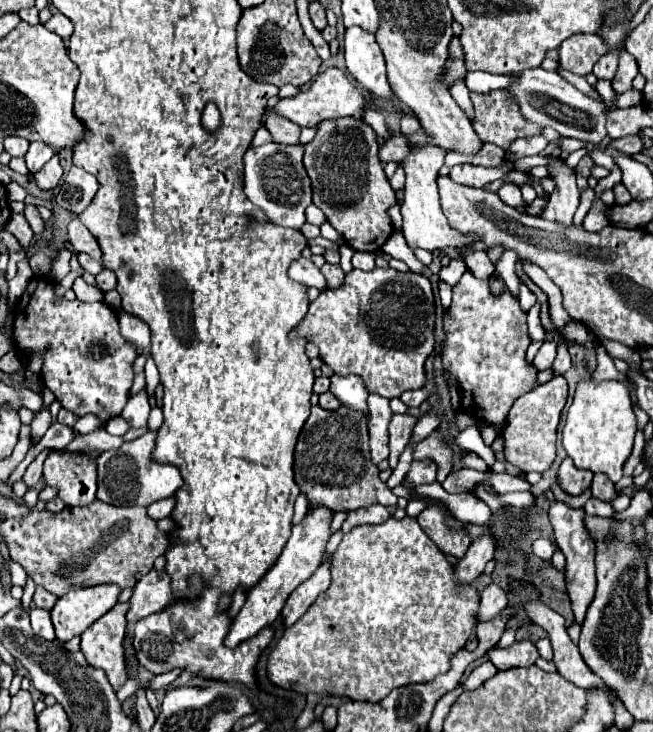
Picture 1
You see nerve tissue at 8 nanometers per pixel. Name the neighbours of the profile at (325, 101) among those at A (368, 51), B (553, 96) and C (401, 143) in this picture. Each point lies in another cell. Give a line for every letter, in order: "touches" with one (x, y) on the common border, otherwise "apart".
A: touches (356, 84)
B: apart
C: apart

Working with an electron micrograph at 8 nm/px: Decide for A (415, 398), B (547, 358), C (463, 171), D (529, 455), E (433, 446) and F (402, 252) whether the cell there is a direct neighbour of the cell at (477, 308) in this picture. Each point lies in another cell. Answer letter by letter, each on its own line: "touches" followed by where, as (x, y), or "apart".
A: apart
B: touches (535, 367)
C: apart
D: touches (513, 403)
E: apart
F: apart

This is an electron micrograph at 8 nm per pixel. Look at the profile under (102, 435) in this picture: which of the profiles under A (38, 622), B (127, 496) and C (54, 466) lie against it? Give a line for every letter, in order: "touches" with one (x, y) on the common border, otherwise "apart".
A: apart
B: touches (112, 449)
C: touches (74, 451)

